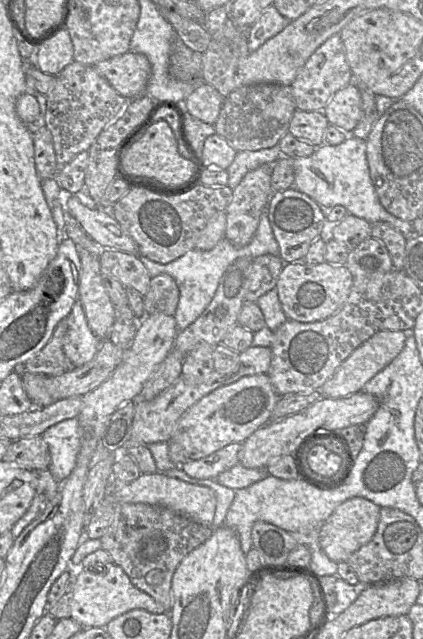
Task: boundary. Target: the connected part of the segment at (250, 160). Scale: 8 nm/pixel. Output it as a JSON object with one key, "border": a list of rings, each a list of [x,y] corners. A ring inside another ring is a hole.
{"border":[[[279,144],[272,148],[237,152],[227,168],[229,176],[227,186],[234,190],[248,172],[264,164],[274,164],[282,156]]]}

